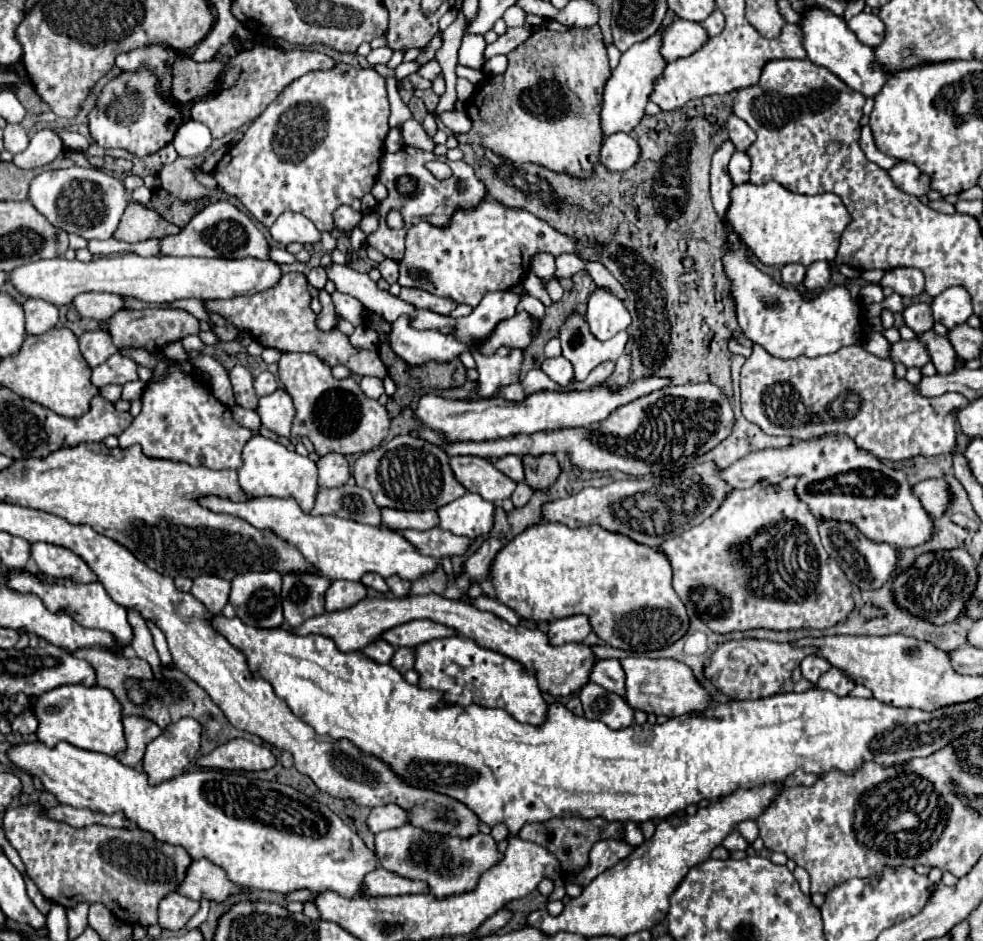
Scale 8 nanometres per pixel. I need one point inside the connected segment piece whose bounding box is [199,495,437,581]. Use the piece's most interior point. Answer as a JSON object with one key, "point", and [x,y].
{"point":[340,548]}

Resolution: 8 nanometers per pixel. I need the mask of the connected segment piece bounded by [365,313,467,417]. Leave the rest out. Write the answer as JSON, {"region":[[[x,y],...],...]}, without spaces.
{"region":[[[371,313],[369,315],[369,319],[365,321],[371,329],[375,329],[377,333],[381,333],[381,341],[379,341],[379,357],[381,357],[381,361],[385,363],[385,367],[387,367],[387,371],[389,371],[389,375],[391,375],[391,379],[397,383],[397,393],[387,401],[387,411],[389,411],[389,415],[391,417],[395,417],[395,415],[399,415],[399,411],[401,409],[405,409],[405,407],[409,407],[415,399],[417,399],[417,395],[421,395],[427,387],[435,387],[435,389],[447,389],[447,387],[457,387],[457,385],[463,385],[463,381],[465,381],[465,365],[459,361],[459,359],[451,359],[451,361],[447,361],[447,363],[437,363],[437,361],[429,361],[429,363],[425,363],[425,365],[421,365],[421,367],[413,367],[413,365],[407,365],[403,359],[399,359],[395,353],[393,353],[393,349],[389,347],[389,341],[387,341],[387,333],[389,333],[389,325],[381,319],[381,317],[377,317],[375,313]]]}

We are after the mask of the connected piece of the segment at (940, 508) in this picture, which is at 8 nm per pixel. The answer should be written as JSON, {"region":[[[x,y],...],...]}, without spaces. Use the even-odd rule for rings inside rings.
{"region":[[[927,479],[913,487],[913,495],[921,501],[923,509],[931,517],[941,517],[949,505],[949,491],[943,479]]]}

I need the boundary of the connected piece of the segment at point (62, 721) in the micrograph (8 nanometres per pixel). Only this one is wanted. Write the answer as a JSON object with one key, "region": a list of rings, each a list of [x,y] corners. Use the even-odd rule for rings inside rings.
{"region":[[[61,685],[51,691],[45,691],[37,697],[33,707],[35,719],[39,721],[37,739],[45,745],[55,745],[67,741],[79,749],[99,751],[115,757],[125,745],[123,725],[121,725],[121,705],[115,701],[113,693],[105,687],[93,685]]]}

